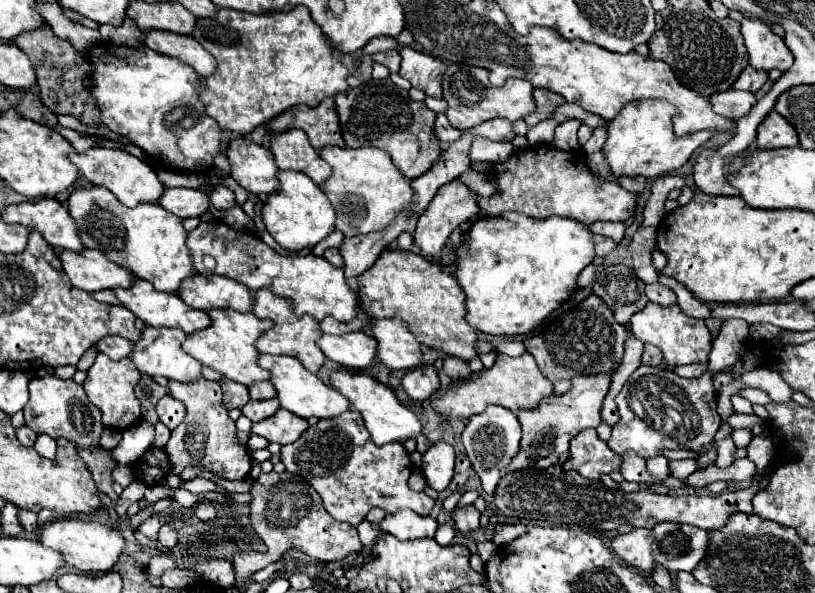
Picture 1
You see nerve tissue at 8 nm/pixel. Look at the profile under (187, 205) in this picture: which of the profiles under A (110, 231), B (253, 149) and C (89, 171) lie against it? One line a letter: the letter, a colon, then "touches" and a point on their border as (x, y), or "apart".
A: touches (169, 211)
B: apart
C: touches (160, 195)

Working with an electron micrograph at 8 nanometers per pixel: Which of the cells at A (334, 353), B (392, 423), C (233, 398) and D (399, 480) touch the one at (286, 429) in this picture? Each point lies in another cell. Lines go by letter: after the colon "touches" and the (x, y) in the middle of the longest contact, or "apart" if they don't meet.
A: apart
B: apart
C: apart
D: touches (297, 438)

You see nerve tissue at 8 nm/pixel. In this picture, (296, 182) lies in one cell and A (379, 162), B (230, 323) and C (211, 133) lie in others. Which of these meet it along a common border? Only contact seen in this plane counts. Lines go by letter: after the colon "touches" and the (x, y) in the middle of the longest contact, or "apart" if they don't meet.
A: touches (330, 204)
B: apart
C: apart

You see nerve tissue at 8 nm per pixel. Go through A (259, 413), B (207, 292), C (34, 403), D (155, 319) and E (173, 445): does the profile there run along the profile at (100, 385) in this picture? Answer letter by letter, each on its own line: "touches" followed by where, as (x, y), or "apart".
A: apart
B: apart
C: touches (93, 405)
D: apart
E: apart

